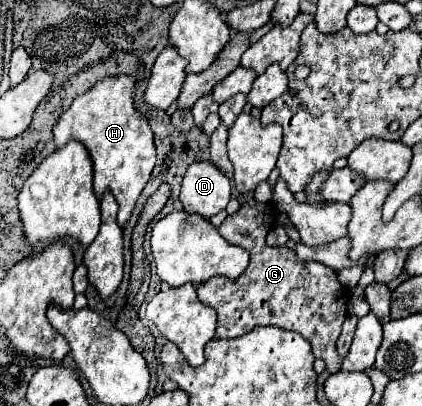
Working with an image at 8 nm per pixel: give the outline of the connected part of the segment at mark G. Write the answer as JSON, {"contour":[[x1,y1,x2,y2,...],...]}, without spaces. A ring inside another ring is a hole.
{"contour":[[254,199,244,203,236,215,228,215,224,219,218,229,220,235,230,245,246,249,250,253,250,265,234,281,220,277,198,285,198,299,218,313,216,339,234,339,246,335,258,325,274,325,280,329,298,331,314,345,314,355,326,361,326,371,338,373,342,367,342,357,336,353,336,339,348,315,352,291,338,281,330,267,316,261,298,261,296,253,286,245,268,247,264,239,272,227,272,221,274,211,270,211,270,203,258,203]]}

